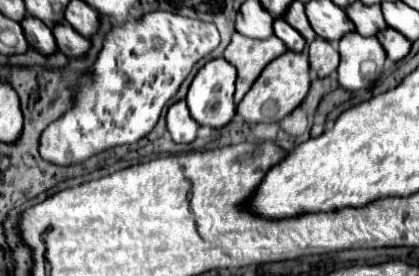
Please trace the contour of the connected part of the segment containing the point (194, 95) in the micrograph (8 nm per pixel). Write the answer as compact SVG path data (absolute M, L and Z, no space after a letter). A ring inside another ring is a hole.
M213 58L197 72L197 76L193 78L189 92L185 96L193 120L197 120L201 126L211 126L211 128L221 128L233 120L233 116L235 116L235 106L233 106L235 74L237 74L235 68L225 58ZM209 106L211 106L211 112L207 114Z

